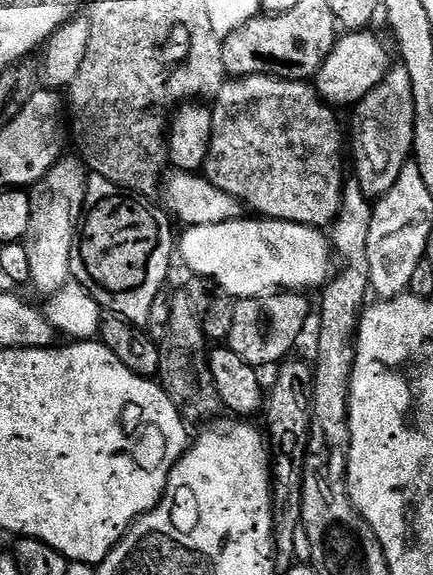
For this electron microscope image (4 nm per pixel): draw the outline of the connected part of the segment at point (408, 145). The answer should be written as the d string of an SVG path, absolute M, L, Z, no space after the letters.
M392 68L386 79L359 102L354 113L359 120L355 125L355 177L363 188L362 196L380 199L394 186L415 147L415 108L409 71Z

